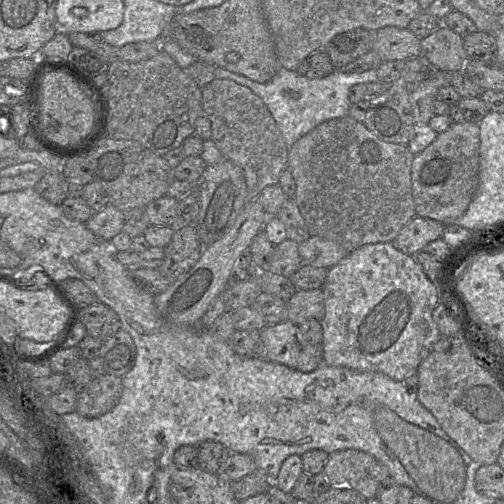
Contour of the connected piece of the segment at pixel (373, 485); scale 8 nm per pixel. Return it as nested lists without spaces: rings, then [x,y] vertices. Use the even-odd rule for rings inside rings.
[[[347,449],[328,454],[323,468],[332,488],[352,488],[366,499],[375,498],[380,484],[390,477],[388,468],[371,454]]]

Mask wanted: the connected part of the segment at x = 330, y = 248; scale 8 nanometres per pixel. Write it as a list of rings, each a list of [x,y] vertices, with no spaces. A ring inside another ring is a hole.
[[[310,236],[298,244],[303,265],[331,268],[348,254],[337,243],[318,236]]]

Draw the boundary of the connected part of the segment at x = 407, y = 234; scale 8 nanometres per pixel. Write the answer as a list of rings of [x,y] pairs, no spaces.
[[[416,215],[400,230],[394,245],[406,255],[414,255],[429,242],[441,238],[443,231],[442,223]]]

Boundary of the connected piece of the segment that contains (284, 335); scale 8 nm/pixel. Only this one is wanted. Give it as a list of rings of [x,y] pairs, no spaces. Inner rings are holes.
[[[288,320],[266,325],[260,338],[262,358],[301,372],[312,372],[323,364],[322,343],[308,343],[298,325]]]

